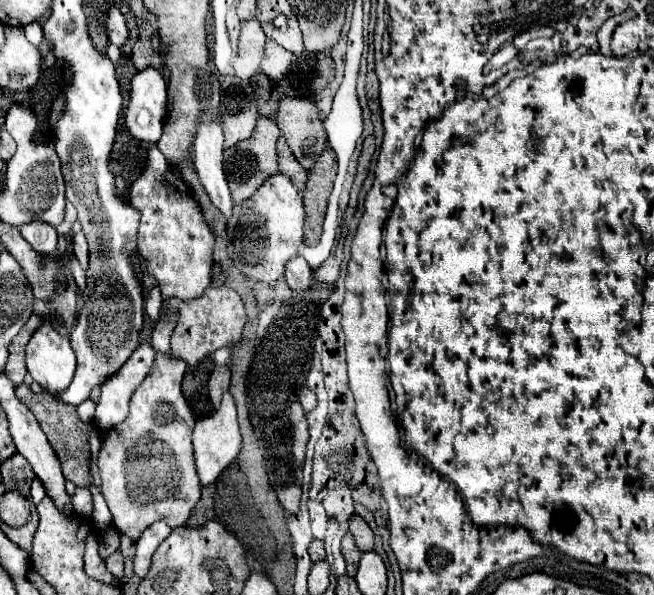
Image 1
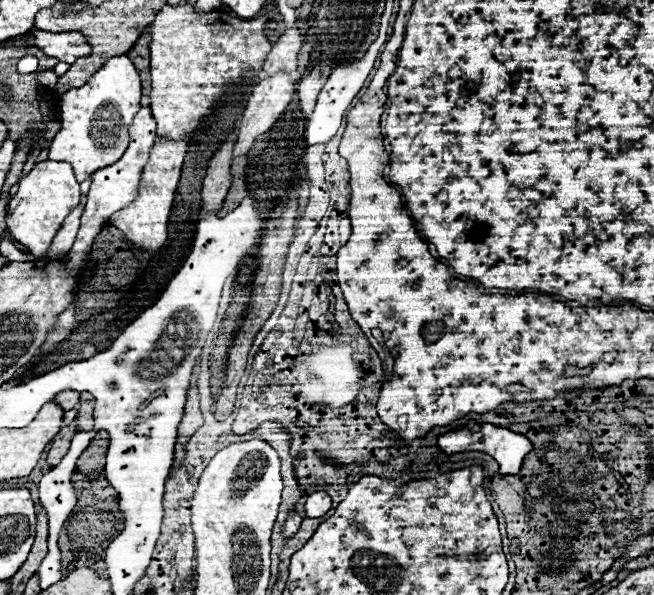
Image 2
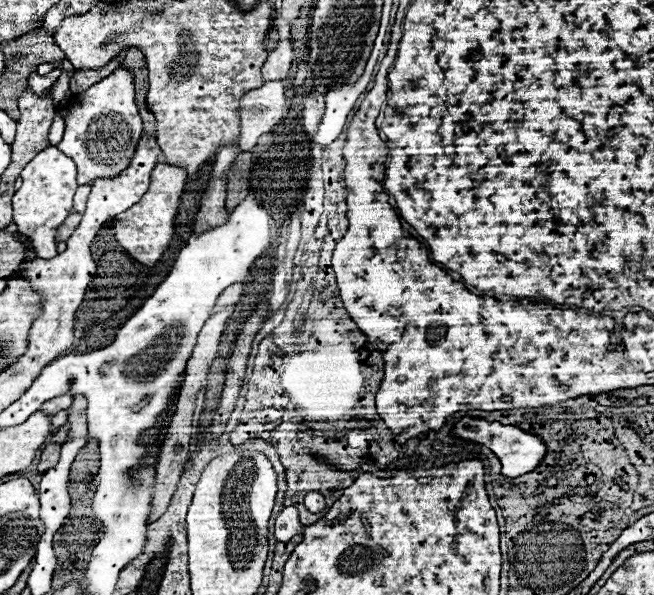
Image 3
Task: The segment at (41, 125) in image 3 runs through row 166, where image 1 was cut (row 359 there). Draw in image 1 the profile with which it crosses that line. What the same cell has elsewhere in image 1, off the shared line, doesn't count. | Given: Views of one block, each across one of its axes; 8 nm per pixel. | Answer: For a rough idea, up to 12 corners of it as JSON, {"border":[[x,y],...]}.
{"border":[[32,314],[12,340],[4,374],[20,386],[26,376],[24,348],[42,316]]}

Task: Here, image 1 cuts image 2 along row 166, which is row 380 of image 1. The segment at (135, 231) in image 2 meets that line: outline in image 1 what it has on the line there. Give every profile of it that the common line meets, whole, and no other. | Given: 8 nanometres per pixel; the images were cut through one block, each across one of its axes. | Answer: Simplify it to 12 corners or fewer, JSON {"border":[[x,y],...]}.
{"border":[[156,352],[98,454],[118,536],[178,528],[202,486],[184,360]]}

